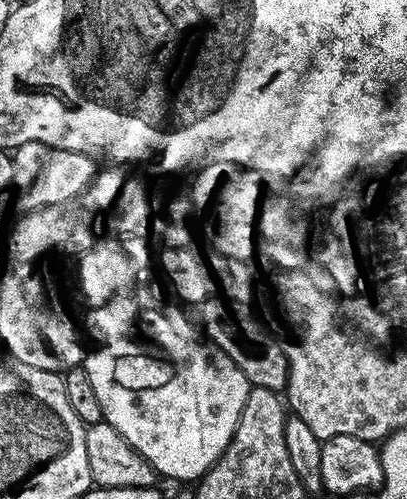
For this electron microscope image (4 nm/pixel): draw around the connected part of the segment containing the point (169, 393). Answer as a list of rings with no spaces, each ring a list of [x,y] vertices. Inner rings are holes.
[[[152,287],[128,291],[95,309],[96,340],[100,345],[96,352],[87,353],[82,366],[90,374],[94,394],[102,406],[103,423],[114,426],[150,462],[157,477],[196,482],[226,450],[242,406],[246,406],[250,385],[232,359],[196,329],[185,309],[175,299],[168,300],[167,291]]]

